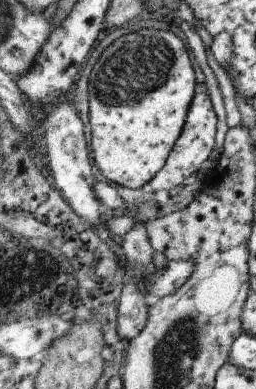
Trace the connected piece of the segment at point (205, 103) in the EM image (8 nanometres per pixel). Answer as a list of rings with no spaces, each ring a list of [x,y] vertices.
[[[201,89],[198,95],[194,96],[192,105],[187,115],[185,123],[185,130],[182,132],[181,138],[176,141],[172,153],[169,155],[169,161],[159,171],[159,174],[154,178],[150,184],[154,191],[165,189],[172,195],[176,191],[182,189],[182,181],[188,179],[190,175],[198,173],[202,164],[210,159],[212,152],[216,147],[216,125],[218,125],[218,117],[212,105],[212,99],[208,91]]]

